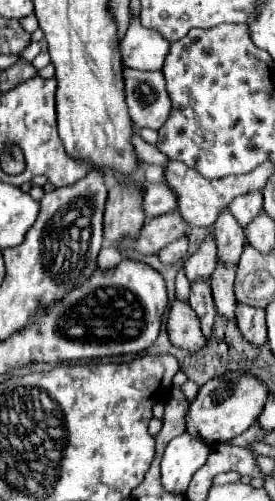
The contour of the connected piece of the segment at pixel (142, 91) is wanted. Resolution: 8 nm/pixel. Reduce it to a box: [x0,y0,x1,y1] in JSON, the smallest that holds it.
[123,68,171,130]

